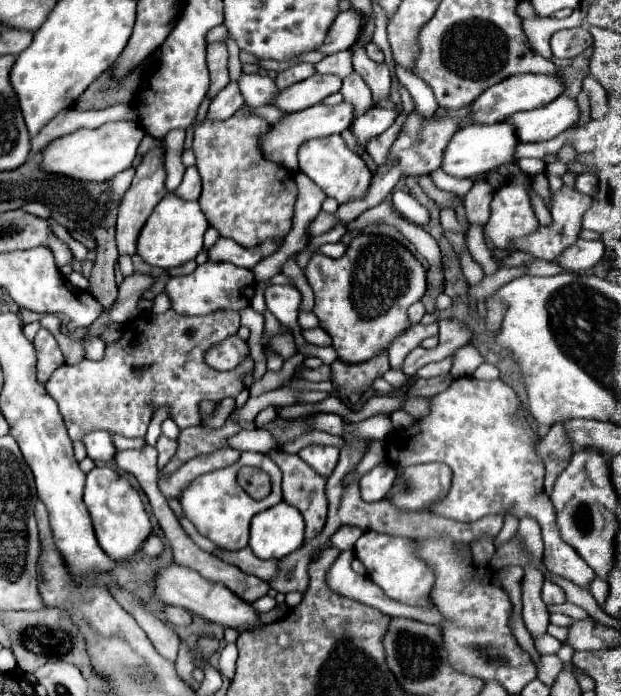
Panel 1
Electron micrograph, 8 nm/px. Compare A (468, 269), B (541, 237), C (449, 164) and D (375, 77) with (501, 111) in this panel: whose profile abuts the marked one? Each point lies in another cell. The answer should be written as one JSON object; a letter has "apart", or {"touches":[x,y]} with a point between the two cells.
{"A":"apart","B":"apart","C":{"touches":[487,123]},"D":"apart"}

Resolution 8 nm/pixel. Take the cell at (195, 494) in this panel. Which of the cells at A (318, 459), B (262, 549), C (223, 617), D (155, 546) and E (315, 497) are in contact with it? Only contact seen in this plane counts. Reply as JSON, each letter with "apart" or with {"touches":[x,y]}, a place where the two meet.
{"A":"apart","B":{"touches":[255,515]},"C":"apart","D":"apart","E":{"touches":[281,473]}}

